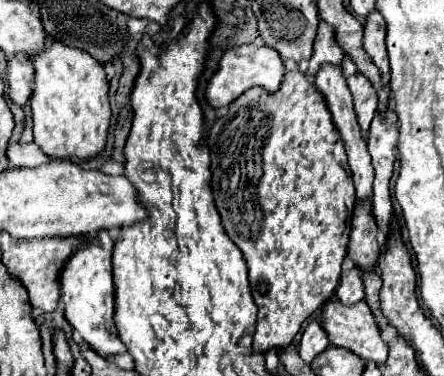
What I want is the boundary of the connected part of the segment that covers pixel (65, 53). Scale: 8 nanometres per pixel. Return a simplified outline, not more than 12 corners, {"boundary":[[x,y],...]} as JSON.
{"boundary":[[57,39],[31,57],[35,143],[97,155],[111,119],[105,67]]}

